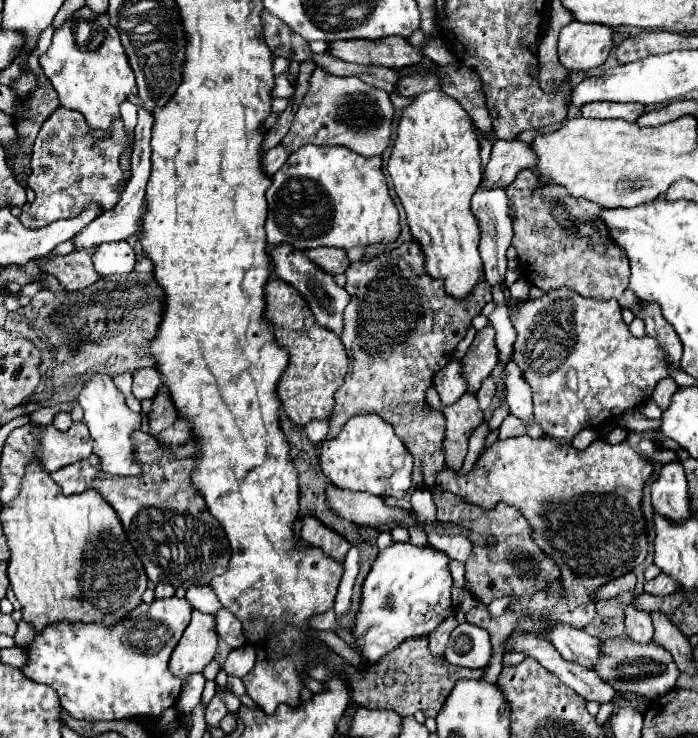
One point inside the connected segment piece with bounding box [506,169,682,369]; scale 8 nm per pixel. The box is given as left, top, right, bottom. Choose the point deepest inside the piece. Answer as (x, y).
(587, 261)

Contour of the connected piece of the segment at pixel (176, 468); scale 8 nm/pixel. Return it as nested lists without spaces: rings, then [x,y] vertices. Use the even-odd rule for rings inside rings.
[[[144,431],[136,433],[136,457],[140,457],[140,465],[144,467],[142,477],[112,477],[100,471],[100,459],[92,455],[54,471],[52,479],[62,487],[64,495],[82,493],[84,489],[98,489],[102,497],[108,499],[122,519],[128,541],[134,545],[152,583],[166,579],[166,583],[174,587],[182,585],[184,589],[192,585],[208,585],[212,577],[222,575],[224,569],[228,569],[232,551],[222,525],[210,515],[206,501],[190,481],[190,475],[196,469],[196,457],[176,459],[168,453],[168,449],[164,449],[158,437]],[[154,529],[164,531],[168,539],[164,545],[170,545],[170,555],[162,555],[162,543],[150,539],[150,531]]]

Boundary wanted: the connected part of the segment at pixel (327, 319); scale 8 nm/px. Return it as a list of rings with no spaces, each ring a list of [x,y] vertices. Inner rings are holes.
[[[280,245],[280,249],[274,249],[272,259],[276,261],[276,273],[280,273],[280,279],[286,281],[288,285],[292,285],[308,301],[316,323],[324,329],[330,329],[332,333],[336,333],[340,337],[342,327],[344,327],[342,313],[344,313],[346,305],[350,303],[348,291],[344,287],[338,287],[332,275],[328,275],[322,269],[318,269],[316,265],[312,265],[312,261],[308,261],[308,257],[304,257],[304,251],[296,251],[290,245]]]

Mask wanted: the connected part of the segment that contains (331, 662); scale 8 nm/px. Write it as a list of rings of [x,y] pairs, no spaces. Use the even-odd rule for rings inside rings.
[[[414,637],[406,639],[404,645],[396,647],[388,657],[382,657],[372,669],[366,673],[358,673],[357,669],[348,664],[342,657],[328,652],[327,659],[312,668],[309,676],[324,682],[332,673],[344,671],[349,675],[352,685],[352,701],[364,705],[368,709],[392,709],[398,715],[412,715],[416,711],[424,711],[426,717],[436,717],[442,709],[446,697],[454,689],[456,681],[460,679],[482,679],[484,671],[470,671],[456,665],[450,665],[444,657],[434,657],[428,647],[428,637]]]

